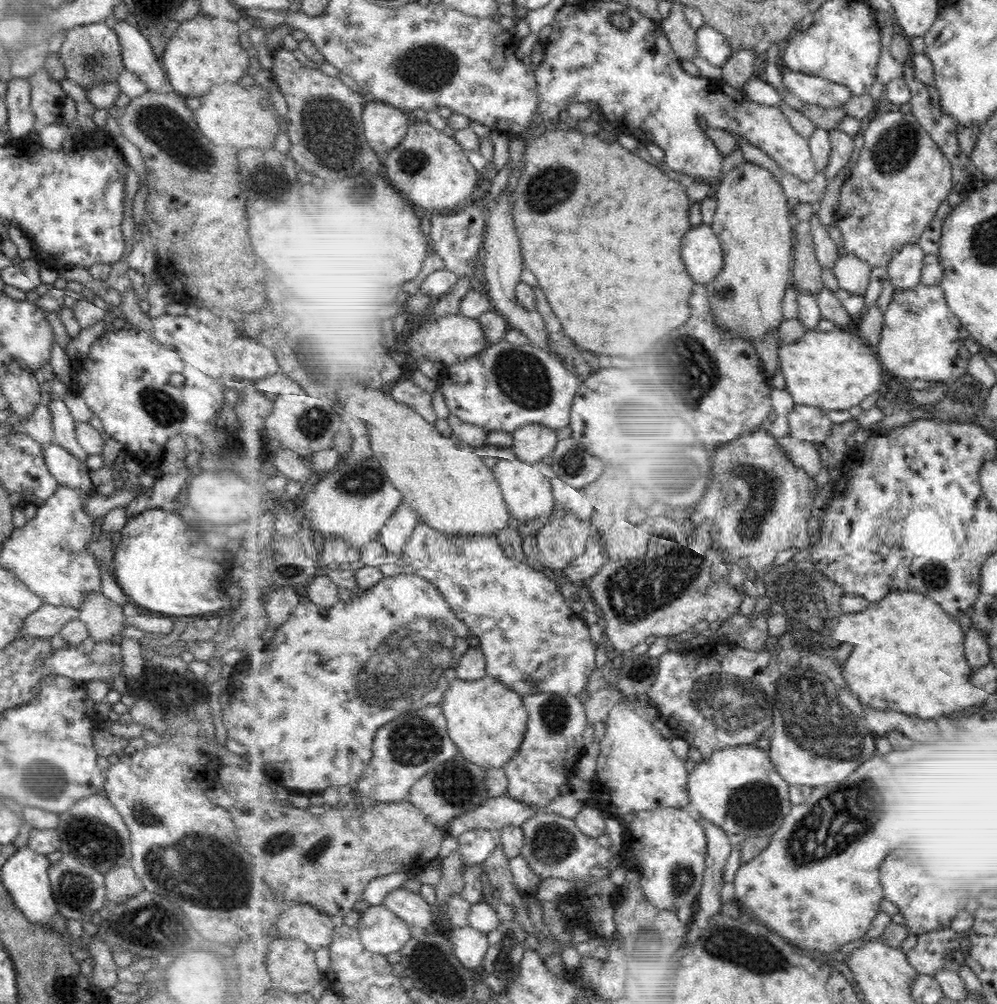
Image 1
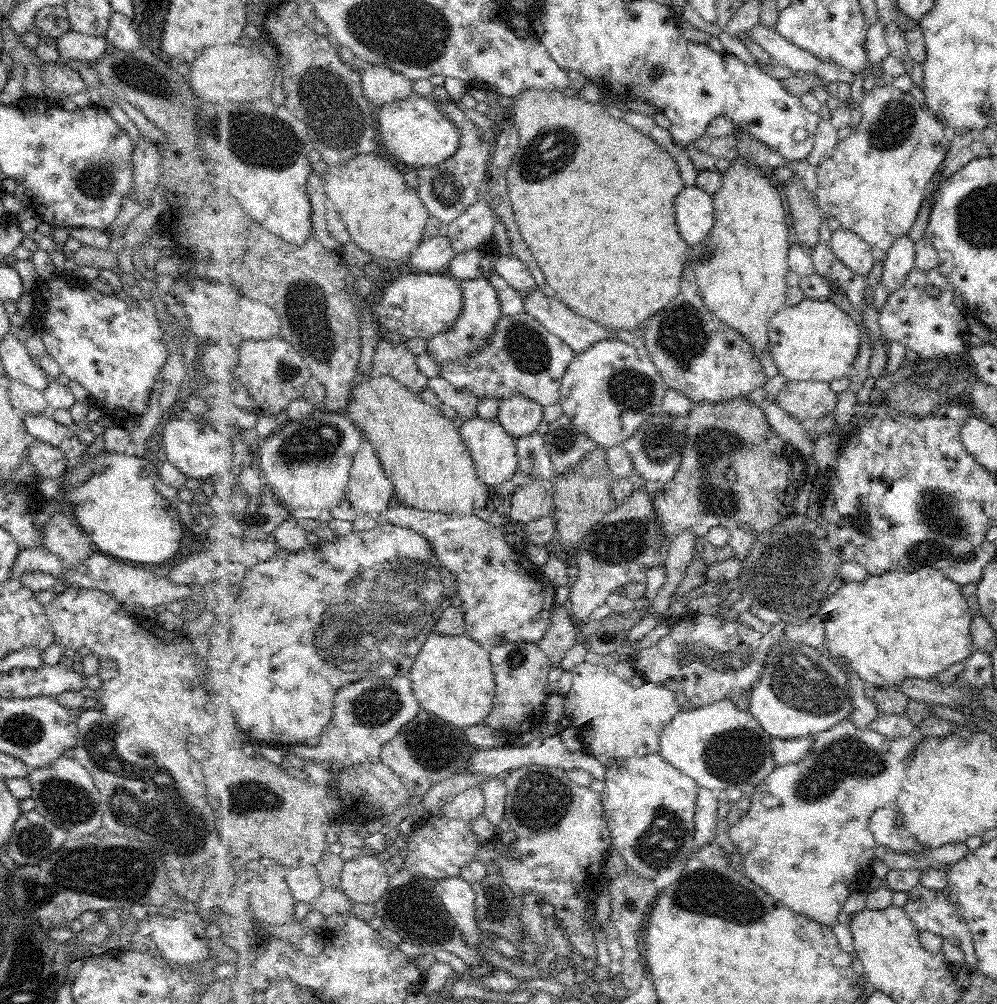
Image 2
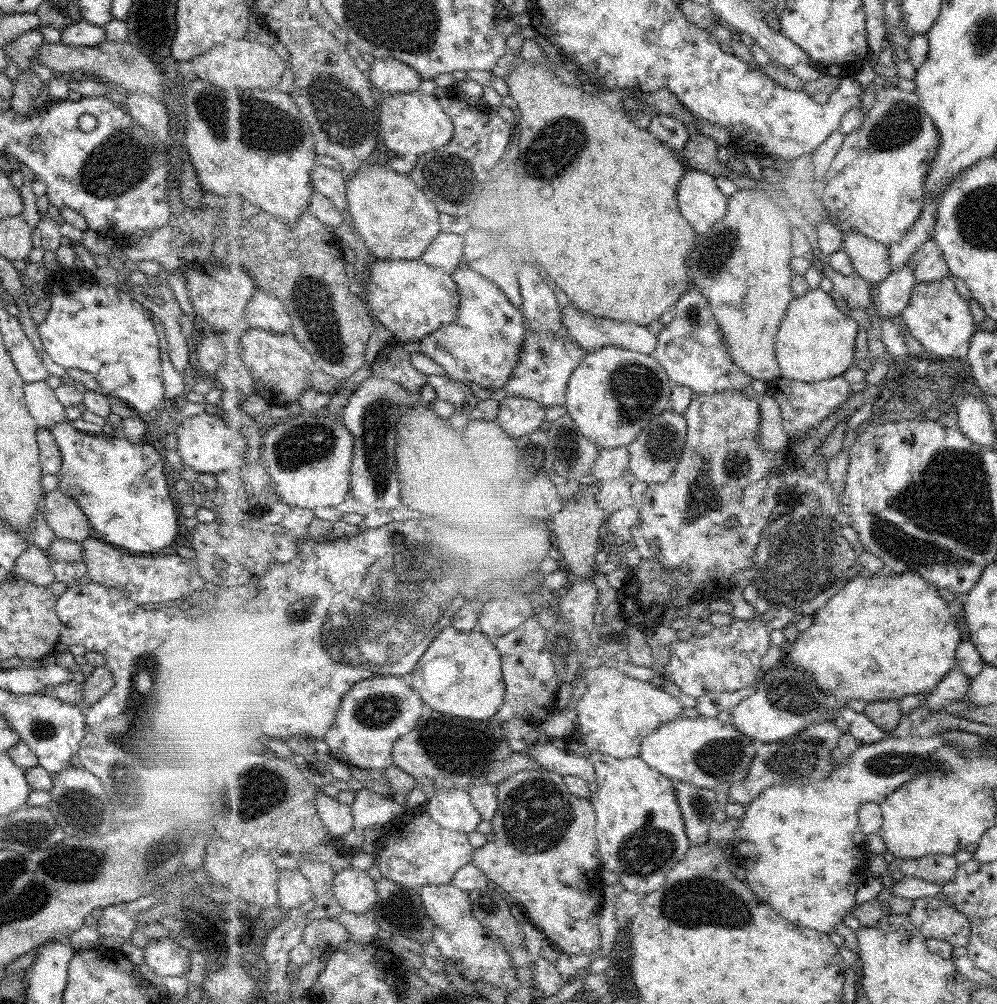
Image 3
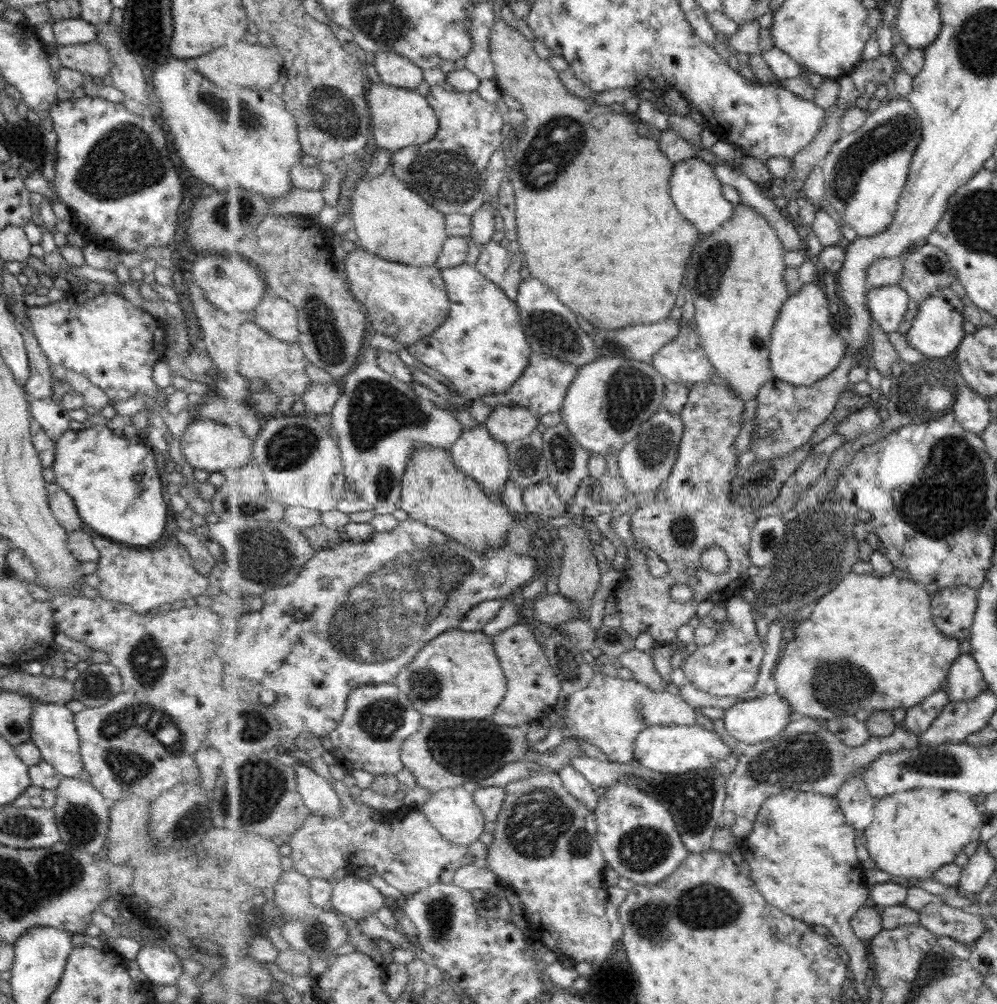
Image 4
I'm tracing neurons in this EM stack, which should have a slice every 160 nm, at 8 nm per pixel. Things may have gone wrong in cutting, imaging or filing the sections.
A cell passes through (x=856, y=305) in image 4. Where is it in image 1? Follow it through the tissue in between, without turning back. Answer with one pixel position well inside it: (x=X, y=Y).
(x=994, y=23)

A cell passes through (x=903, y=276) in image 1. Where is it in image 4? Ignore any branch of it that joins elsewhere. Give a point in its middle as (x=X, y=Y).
(x=889, y=306)

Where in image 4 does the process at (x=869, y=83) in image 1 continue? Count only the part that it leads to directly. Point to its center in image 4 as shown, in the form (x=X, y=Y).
(x=825, y=30)

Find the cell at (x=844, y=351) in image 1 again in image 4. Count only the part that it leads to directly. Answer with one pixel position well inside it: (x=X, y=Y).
(x=807, y=348)

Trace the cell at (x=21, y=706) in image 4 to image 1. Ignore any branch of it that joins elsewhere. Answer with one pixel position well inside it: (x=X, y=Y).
(x=1, y=825)

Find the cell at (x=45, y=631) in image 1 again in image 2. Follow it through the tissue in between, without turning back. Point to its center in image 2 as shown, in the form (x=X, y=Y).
(x=39, y=558)

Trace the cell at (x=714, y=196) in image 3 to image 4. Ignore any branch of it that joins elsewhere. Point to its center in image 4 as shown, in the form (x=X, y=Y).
(x=700, y=197)

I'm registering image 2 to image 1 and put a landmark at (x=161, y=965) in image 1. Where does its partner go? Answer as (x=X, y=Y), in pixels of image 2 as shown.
(x=127, y=916)

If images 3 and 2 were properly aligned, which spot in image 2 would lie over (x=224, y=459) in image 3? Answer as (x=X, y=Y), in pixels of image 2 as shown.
(x=215, y=463)

